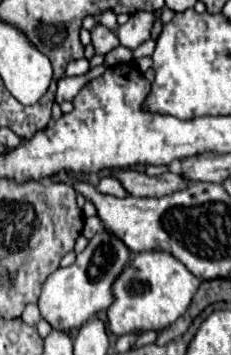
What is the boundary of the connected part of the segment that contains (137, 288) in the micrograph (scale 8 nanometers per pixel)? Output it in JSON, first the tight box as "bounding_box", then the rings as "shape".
{"bounding_box":[107,252,201,336],"shape":[[[141,252],[115,280],[115,304],[107,310],[111,332],[115,336],[127,332],[163,330],[171,326],[191,304],[201,280],[195,278],[177,258],[167,252]]]}

